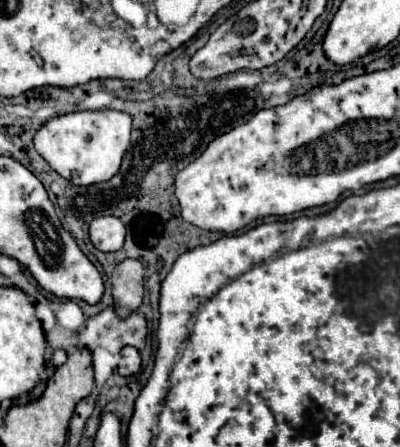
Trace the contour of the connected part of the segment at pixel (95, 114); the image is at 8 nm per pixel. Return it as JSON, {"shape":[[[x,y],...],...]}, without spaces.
{"shape":[[[119,110],[71,112],[49,120],[35,134],[35,148],[47,164],[77,186],[105,182],[119,172],[123,154],[131,146],[131,116]]]}

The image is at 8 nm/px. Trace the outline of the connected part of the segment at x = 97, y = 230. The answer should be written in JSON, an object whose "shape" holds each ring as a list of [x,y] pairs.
{"shape":[[[99,216],[89,224],[91,244],[101,252],[115,252],[123,246],[125,226],[117,216]]]}

